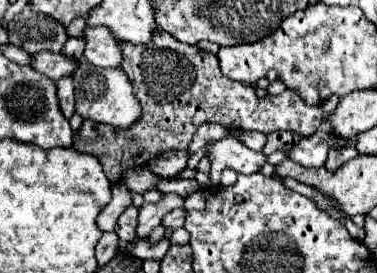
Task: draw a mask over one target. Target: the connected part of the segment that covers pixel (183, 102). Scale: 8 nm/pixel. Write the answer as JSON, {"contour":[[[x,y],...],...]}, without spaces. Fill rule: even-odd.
{"contour":[[[157,29],[151,43],[135,45],[135,43],[123,43],[121,41],[119,45],[123,47],[121,69],[131,79],[135,95],[137,95],[137,99],[143,107],[143,115],[127,129],[117,129],[117,127],[111,127],[111,125],[89,125],[89,121],[83,121],[83,127],[77,135],[77,139],[73,141],[73,149],[81,151],[81,153],[89,153],[89,155],[99,159],[99,163],[103,165],[105,175],[111,181],[121,181],[129,167],[143,167],[155,155],[161,155],[163,151],[187,149],[187,145],[193,139],[193,133],[197,131],[197,127],[201,123],[213,121],[213,123],[223,125],[229,131],[247,129],[247,131],[261,131],[265,135],[273,133],[273,131],[291,131],[291,133],[297,133],[301,137],[313,135],[323,125],[323,107],[321,105],[311,107],[309,103],[303,103],[303,99],[299,99],[299,95],[295,95],[295,91],[283,91],[277,97],[267,95],[267,97],[259,99],[251,85],[227,79],[221,73],[219,61],[213,53],[207,53],[207,51],[199,49],[197,45],[181,43],[173,35],[167,35],[167,31]]]}

